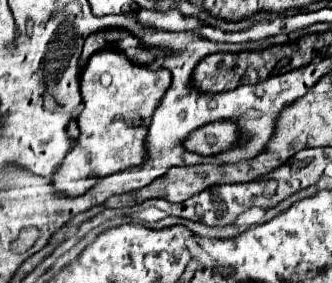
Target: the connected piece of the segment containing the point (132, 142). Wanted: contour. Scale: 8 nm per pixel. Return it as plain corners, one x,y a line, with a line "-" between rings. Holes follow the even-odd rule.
94,53
80,75
84,103
84,111
78,117
80,137
54,171
52,187
62,195
80,195
94,187
98,179
140,165
152,109
158,105
160,95
166,93
168,85
170,73
166,69
156,69
154,73
148,67
132,65
132,61
128,61
122,53
-
130,117
140,117
142,125
130,125

